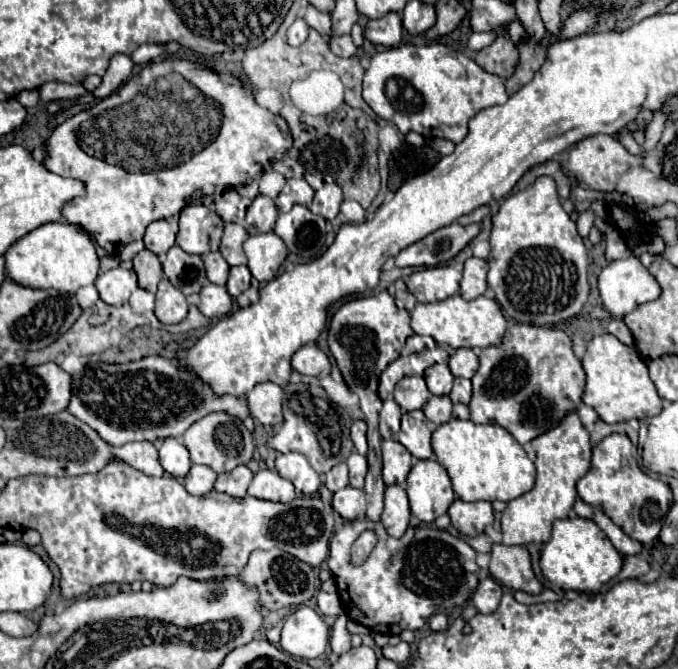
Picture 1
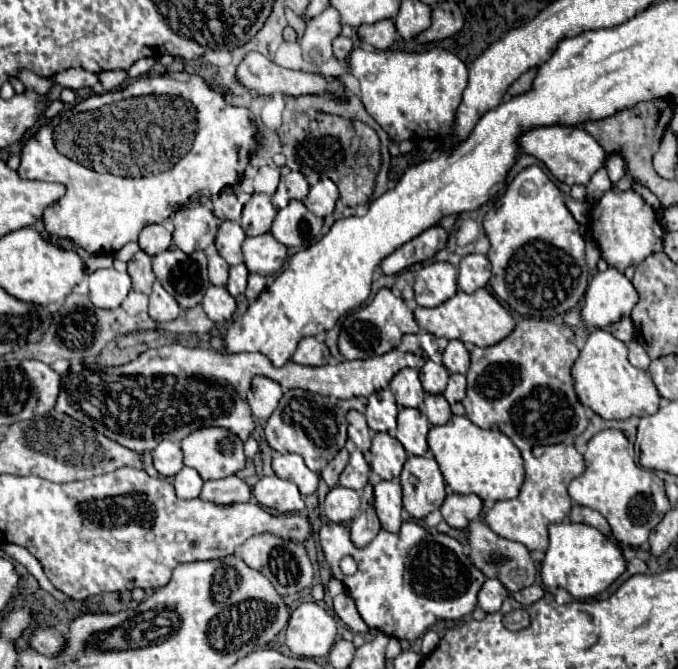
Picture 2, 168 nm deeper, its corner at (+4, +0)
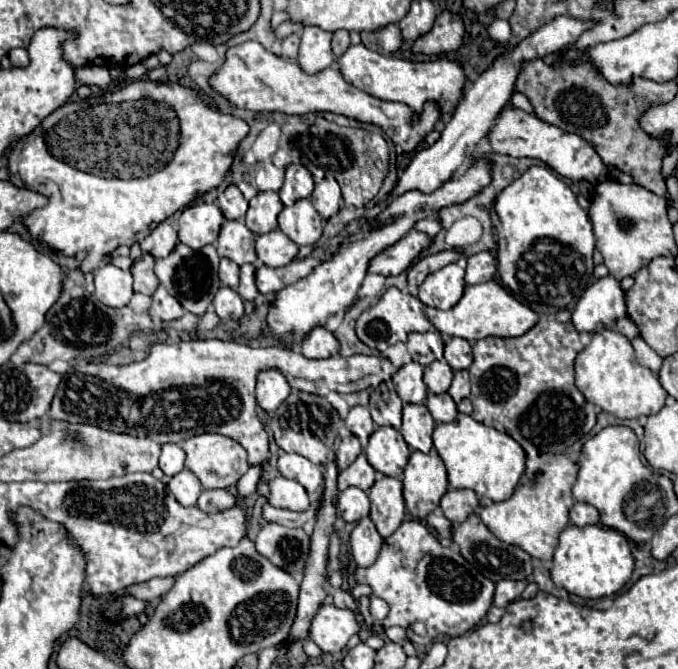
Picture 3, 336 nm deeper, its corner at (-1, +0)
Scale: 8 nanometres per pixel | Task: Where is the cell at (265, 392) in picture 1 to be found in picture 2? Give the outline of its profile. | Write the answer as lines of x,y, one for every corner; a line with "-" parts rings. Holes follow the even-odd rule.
256,375
252,379
252,387
248,391
248,405
258,419
268,419
272,411
278,407
278,401
282,397
282,389
276,381

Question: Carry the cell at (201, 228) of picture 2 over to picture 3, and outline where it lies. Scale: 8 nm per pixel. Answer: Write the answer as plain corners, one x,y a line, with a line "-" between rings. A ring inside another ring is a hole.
189,205
179,217
179,241
193,247
195,251
211,245
219,235
223,219
225,217
217,205

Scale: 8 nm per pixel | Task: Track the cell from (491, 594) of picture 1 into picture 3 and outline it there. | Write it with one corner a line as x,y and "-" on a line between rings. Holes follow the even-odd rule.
499,581
495,585
495,597
493,597
493,605
495,607
505,607
507,603
515,601
521,597
523,589
525,589
527,581

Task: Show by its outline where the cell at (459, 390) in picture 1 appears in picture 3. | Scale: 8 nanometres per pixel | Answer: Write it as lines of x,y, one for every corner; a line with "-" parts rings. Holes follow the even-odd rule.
457,371
455,377
453,377
453,383
451,383
451,389
449,389
449,395
453,397
455,403
459,403
461,399
469,397
469,373
467,371

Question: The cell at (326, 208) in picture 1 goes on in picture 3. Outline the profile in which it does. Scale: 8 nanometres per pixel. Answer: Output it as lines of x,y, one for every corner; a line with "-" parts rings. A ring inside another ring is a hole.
331,175
325,177
319,185
315,185
309,201
319,211
321,217
325,219
333,217
339,211
339,203
341,203
341,189
337,187
337,181

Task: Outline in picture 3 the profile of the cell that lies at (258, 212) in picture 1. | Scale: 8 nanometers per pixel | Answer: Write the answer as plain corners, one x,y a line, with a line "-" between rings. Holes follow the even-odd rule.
275,191
257,193
249,201
247,227
255,235
263,235
263,233
269,233
269,231
277,229
277,215
281,213
281,209
283,209
283,203
281,203
281,199

